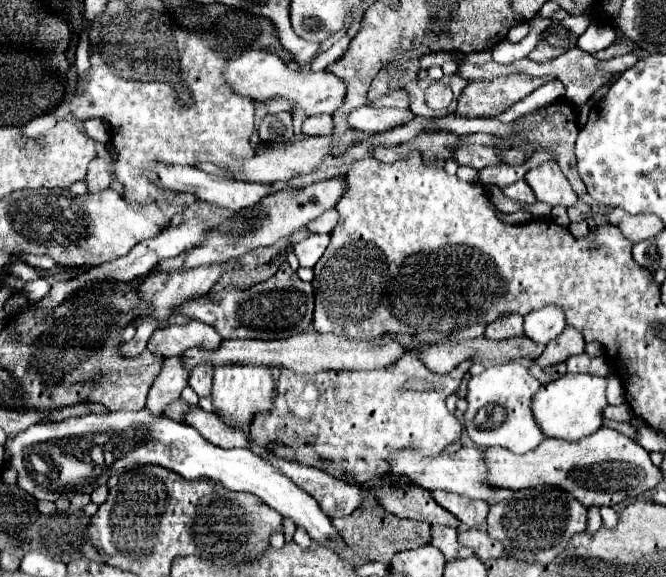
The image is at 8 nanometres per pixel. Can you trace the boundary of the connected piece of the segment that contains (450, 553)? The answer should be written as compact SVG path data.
M432 526L432 544L446 556L446 560L470 558L474 552L470 548L462 548L456 542L458 530L448 526Z

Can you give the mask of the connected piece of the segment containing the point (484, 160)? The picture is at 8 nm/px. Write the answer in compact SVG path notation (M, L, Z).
M460 144L460 148L454 150L454 160L460 166L472 166L476 170L482 170L486 166L496 166L502 164L500 156L494 148L490 146L480 146L480 144Z

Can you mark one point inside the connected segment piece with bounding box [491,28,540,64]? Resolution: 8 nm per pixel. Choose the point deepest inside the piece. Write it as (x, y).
(505, 52)

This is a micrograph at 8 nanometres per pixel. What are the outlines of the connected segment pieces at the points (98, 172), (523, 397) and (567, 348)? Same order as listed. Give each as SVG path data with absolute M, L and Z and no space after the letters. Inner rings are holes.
M94 158L88 164L88 180L84 180L84 182L88 184L88 192L100 192L100 190L108 188L112 182L108 164L102 158Z
M479 359L484 364L485 370L480 376L472 376L472 380L468 382L468 394L466 394L466 402L468 408L464 412L464 428L470 436L470 440L480 446L480 448L508 448L510 452L516 454L524 454L534 450L546 436L542 434L542 430L538 428L538 424L532 418L532 410L530 410L530 402L534 392L540 388L540 382L528 372L528 368L524 368L520 362L506 362L506 364L495 363Z
M566 326L564 332L560 334L560 338L556 338L554 342L550 342L546 346L546 350L536 360L536 364L540 368L546 368L546 366L554 366L554 364L566 362L570 356L582 354L584 352L584 346L586 346L586 342L584 342L582 334L576 328Z

